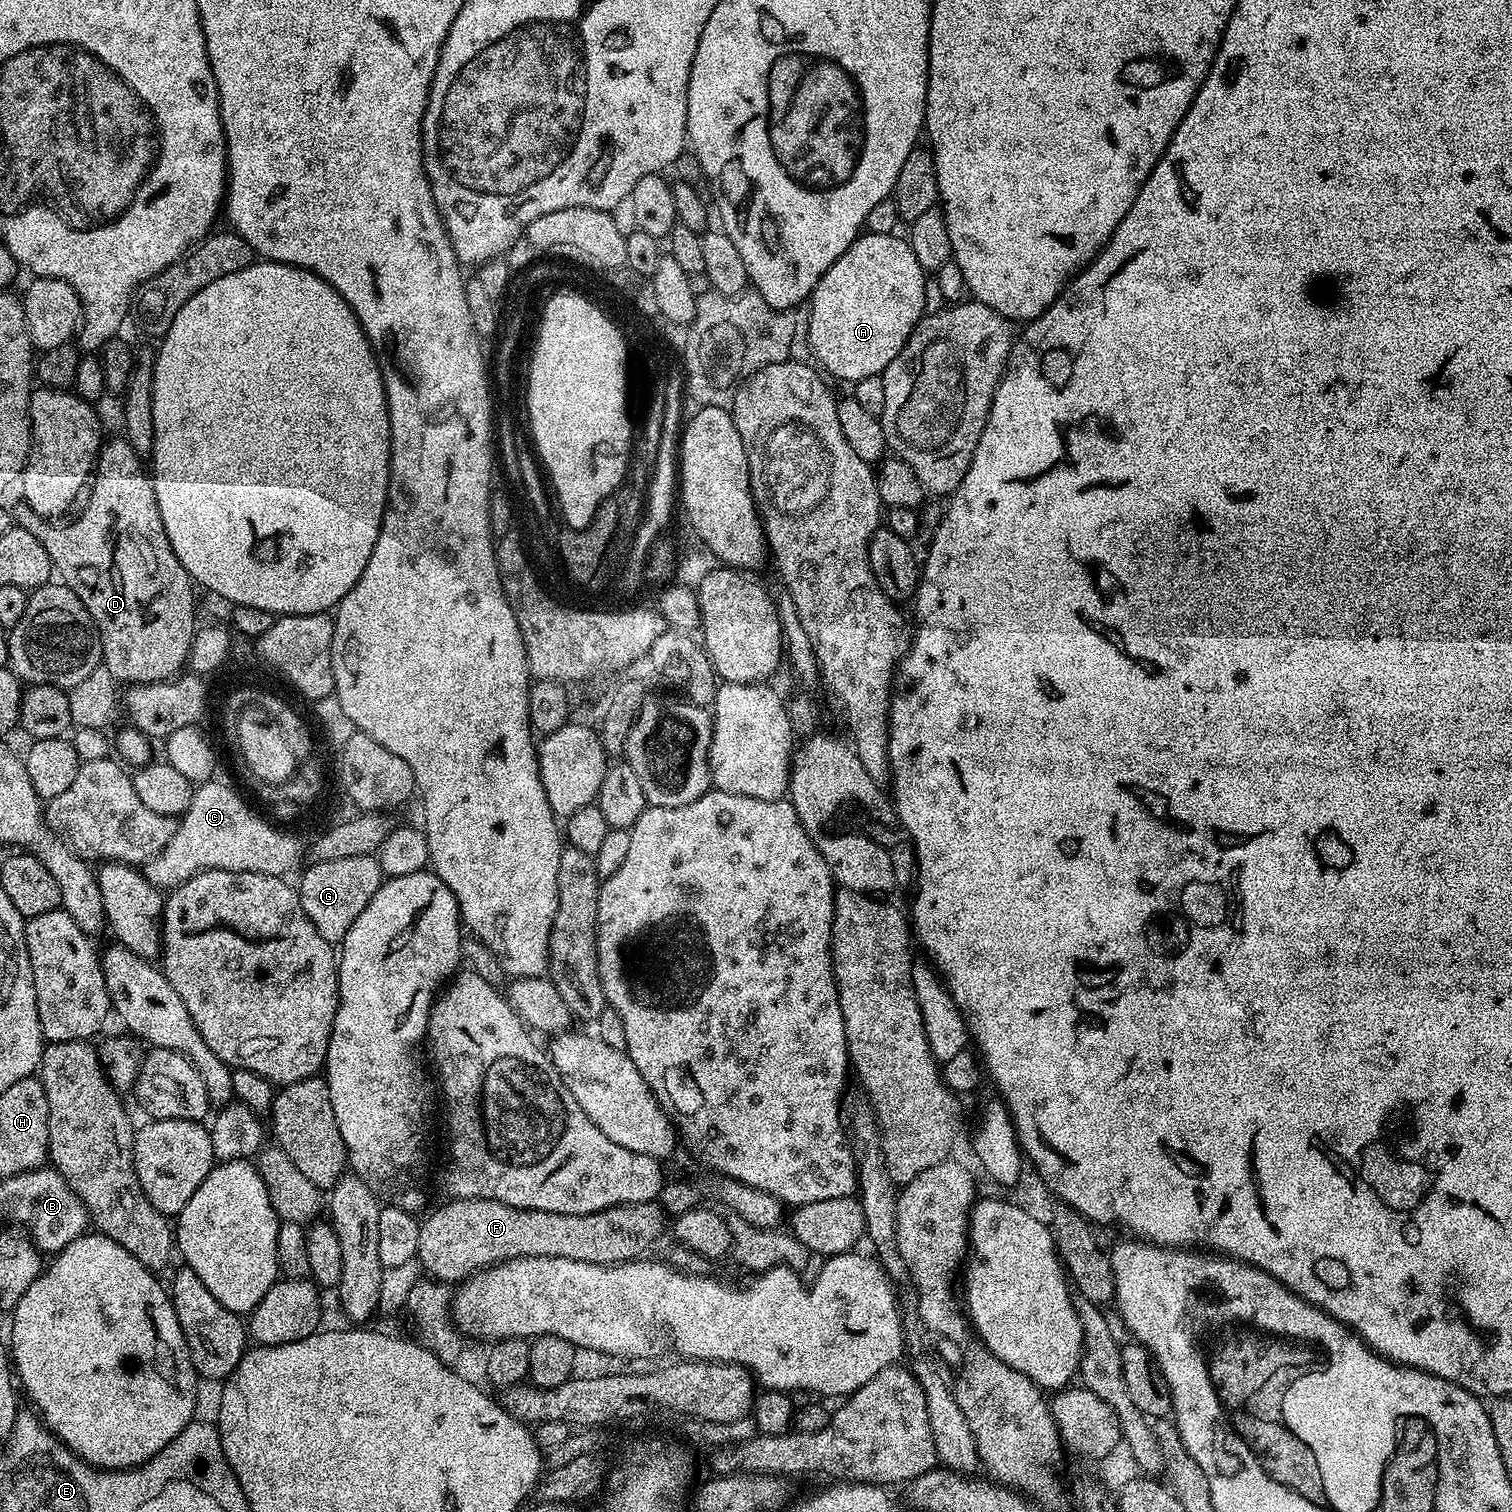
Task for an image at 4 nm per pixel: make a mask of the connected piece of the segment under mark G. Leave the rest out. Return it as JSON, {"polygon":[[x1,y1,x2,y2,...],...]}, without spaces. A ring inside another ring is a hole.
{"polygon":[[375,855,355,856,354,858,334,858,333,860,319,860,309,863,304,877,298,883,302,910,306,912,306,918,314,922,318,934,326,938,333,946,339,945,346,938,346,930,354,924,354,918,362,914,374,898,374,894,380,889,382,873,380,863]]}

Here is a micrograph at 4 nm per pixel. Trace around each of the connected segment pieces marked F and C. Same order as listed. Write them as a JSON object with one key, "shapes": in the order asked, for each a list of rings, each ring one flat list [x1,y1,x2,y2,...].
{"shapes":[[[452,1198,449,1201,449,1204,434,1209,428,1217,420,1220,416,1251,419,1267,431,1279,445,1282,463,1282,477,1272,514,1258,574,1258,574,1262,590,1262,605,1266,618,1264,622,1258,636,1258,647,1253,644,1251,652,1242,663,1232,667,1233,670,1228,670,1217,660,1205,659,1199,641,1204,606,1206,601,1212,590,1214,558,1214,546,1210,515,1208,497,1200]],[[213,778,193,791,190,806,179,817,174,838,143,865,143,876,154,887,161,890,177,888,206,868,284,876,300,859,305,859,306,844,283,832,283,827,269,822,234,789,218,781]]]}

